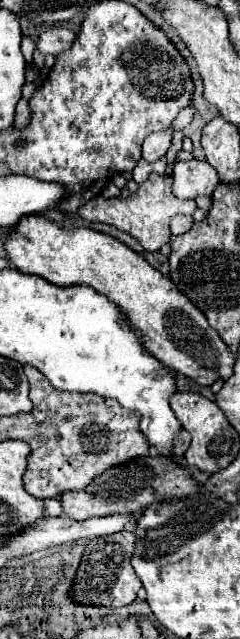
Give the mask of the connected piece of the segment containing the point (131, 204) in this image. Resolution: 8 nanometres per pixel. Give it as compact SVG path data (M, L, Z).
M151 174L131 198L107 200L103 196L97 196L79 208L79 216L89 222L111 224L117 230L137 238L147 252L157 252L161 246L169 242L169 218L175 214L193 214L195 208L195 200L179 200L171 196L171 176Z

